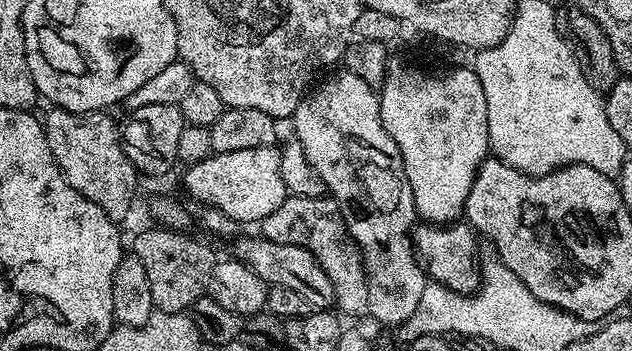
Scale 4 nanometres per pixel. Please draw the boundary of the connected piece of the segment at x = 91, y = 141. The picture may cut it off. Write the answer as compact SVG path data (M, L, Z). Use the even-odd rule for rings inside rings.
M52 106L47 119L42 120L49 149L69 185L93 205L97 205L110 219L122 221L131 211L135 199L135 166L125 157L120 128L106 110L66 111Z

